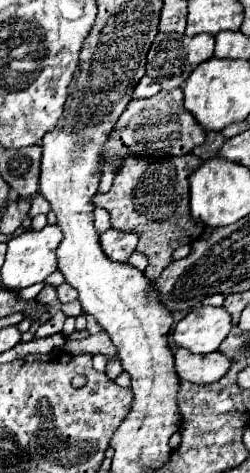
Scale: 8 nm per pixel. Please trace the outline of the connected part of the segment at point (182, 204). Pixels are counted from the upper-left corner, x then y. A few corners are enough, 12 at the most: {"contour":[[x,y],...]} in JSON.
{"contour":[[130,158],[94,206],[138,234],[156,280],[204,224],[188,178],[202,160]]}

